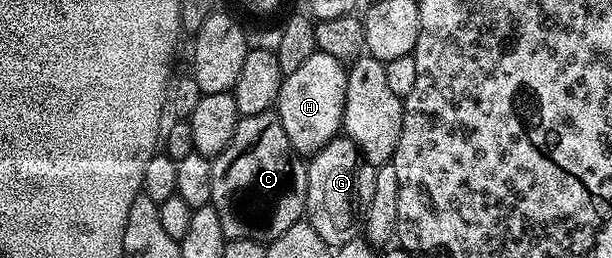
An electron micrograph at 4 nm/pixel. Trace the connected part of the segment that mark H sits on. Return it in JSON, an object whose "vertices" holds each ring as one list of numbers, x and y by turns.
{"vertices":[[316,50,293,73,283,76,277,100,277,114,285,129,285,137,300,156,316,155,329,141,343,131,347,67,329,57,329,53]]}

